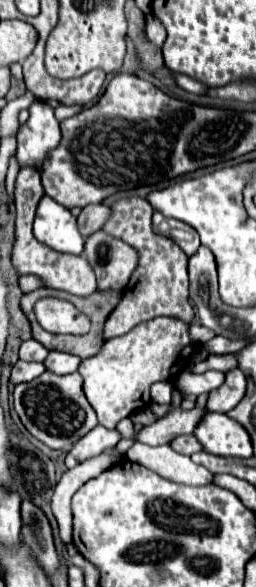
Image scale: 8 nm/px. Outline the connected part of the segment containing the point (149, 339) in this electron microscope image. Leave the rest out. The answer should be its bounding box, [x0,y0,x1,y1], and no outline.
[78,318,198,428]

